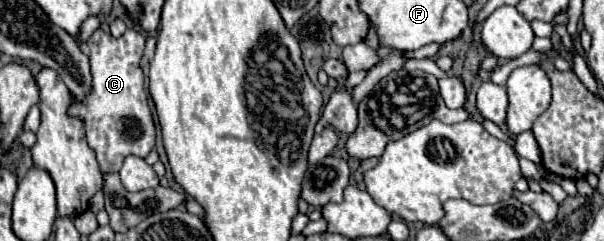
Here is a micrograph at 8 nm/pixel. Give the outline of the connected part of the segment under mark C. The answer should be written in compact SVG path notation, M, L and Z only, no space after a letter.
M128 28L120 38L96 30L88 40L92 86L84 100L72 98L68 114L84 122L86 142L94 150L102 174L118 172L126 156L146 158L156 144L154 118L144 92L144 74L140 68L144 44L146 36L134 28Z

